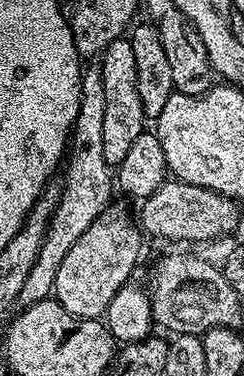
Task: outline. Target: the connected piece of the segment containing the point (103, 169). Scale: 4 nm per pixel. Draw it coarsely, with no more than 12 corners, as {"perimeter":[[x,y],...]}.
{"perimeter":[[99,66],[80,77],[60,200],[21,308],[53,294],[66,253],[113,202],[102,150],[106,89]]}

